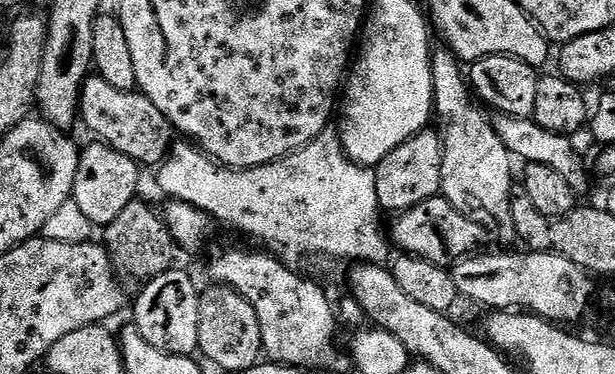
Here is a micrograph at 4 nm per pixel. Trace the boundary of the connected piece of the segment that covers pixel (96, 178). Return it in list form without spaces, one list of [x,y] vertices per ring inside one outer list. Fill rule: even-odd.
[[[93,141],[93,144],[82,150],[79,163],[79,173],[75,175],[73,186],[73,197],[71,202],[83,209],[87,219],[91,221],[94,228],[104,229],[127,209],[138,198],[137,186],[141,183],[142,168],[127,153],[121,153],[111,145],[100,141]]]

